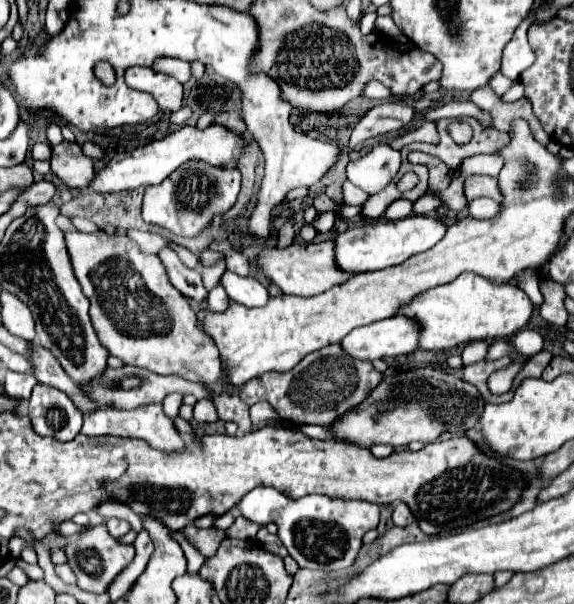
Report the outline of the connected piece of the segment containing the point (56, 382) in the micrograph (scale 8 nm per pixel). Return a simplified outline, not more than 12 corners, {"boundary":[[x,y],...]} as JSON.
{"boundary":[[35,344],[33,372],[47,386],[65,392],[83,412],[99,406],[61,368],[57,358]]}

